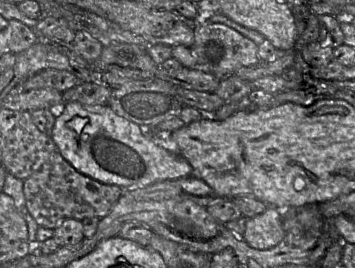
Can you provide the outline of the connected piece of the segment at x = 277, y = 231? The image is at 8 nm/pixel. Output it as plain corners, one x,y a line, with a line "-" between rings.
268,207
263,213
247,219
242,238
254,249
267,250
278,245
284,235
281,210

